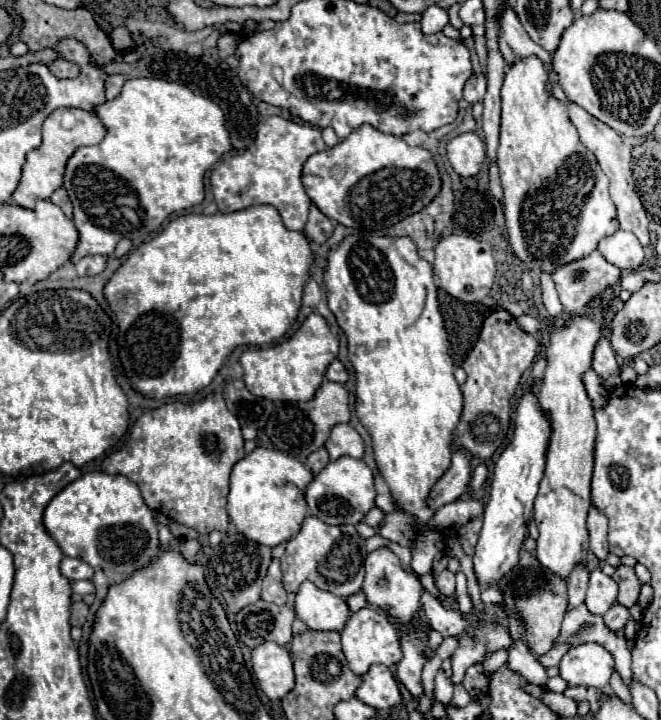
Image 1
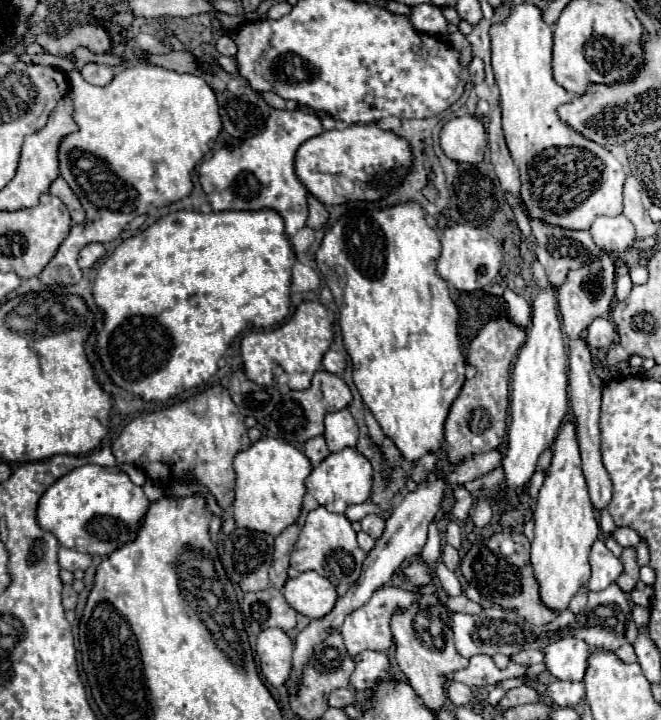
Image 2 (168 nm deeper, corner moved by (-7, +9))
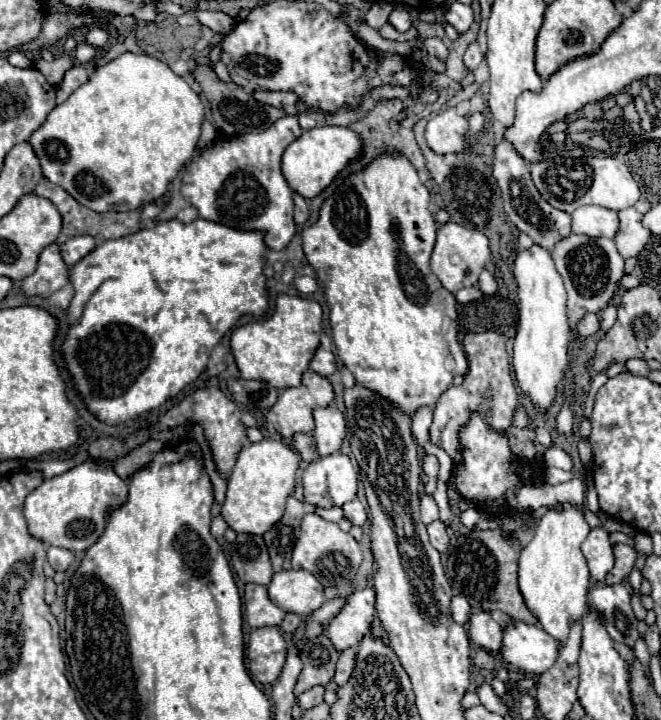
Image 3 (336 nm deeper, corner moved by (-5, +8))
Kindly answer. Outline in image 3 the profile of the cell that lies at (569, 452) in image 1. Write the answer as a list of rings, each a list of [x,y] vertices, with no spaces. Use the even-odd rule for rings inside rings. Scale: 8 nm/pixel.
[[[563,504],[563,512],[549,510],[545,516],[541,516],[533,540],[519,556],[519,590],[523,600],[539,620],[541,628],[553,636],[559,646],[565,644],[571,624],[587,610],[589,570],[581,552],[581,544],[587,534],[589,526],[583,518],[583,512],[571,504]]]

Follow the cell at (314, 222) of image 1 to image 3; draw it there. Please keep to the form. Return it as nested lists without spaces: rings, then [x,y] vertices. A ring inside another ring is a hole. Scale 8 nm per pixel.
[[[293,194],[293,202],[295,202],[295,222],[301,226],[307,222],[311,210],[309,210],[309,204],[305,202],[305,198],[299,194]]]

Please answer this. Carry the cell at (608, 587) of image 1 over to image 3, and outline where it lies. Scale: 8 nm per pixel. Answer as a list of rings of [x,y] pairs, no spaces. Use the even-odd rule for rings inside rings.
[[[591,528],[581,550],[587,558],[591,578],[601,582],[605,578],[605,574],[613,568],[613,548],[611,548],[607,530],[605,528]]]

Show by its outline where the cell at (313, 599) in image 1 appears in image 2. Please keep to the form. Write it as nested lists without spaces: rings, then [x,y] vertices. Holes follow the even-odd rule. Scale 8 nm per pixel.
[[[305,571],[289,579],[283,587],[283,595],[297,613],[309,619],[323,619],[339,599],[335,585],[315,571]]]

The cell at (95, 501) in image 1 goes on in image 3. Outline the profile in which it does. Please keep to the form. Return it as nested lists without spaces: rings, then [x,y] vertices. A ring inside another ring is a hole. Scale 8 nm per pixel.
[[[87,460],[59,476],[45,478],[41,486],[25,498],[23,512],[27,532],[47,546],[85,552],[103,534],[105,514],[109,514],[117,502],[125,502],[125,480],[121,480],[111,468]]]

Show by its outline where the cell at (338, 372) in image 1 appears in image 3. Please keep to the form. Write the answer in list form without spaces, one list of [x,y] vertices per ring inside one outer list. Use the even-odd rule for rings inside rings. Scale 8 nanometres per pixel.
[[[317,348],[309,368],[321,376],[329,376],[337,370],[337,364],[335,364],[335,356],[331,350],[325,350],[325,348]]]

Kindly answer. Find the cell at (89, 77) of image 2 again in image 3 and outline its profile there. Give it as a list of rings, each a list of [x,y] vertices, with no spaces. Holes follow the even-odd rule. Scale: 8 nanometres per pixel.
[[[75,64],[71,70],[67,70],[67,74],[63,76],[63,80],[57,88],[57,104],[65,102],[65,98],[69,98],[69,94],[73,94],[73,90],[77,86],[81,86],[81,82],[85,82],[85,78],[89,78],[89,70],[83,68],[81,64]]]

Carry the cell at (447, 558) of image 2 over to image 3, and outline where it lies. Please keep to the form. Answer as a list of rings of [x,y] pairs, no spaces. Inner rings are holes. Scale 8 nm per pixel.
[[[433,520],[431,524],[427,524],[427,532],[429,532],[429,540],[431,544],[439,550],[445,552],[449,546],[449,536],[445,532],[445,524],[441,520]]]

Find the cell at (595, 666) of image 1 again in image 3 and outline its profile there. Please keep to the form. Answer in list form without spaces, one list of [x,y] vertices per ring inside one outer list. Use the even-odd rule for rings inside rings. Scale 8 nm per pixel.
[[[511,620],[501,628],[501,632],[503,640],[499,656],[507,664],[519,670],[523,668],[531,674],[543,674],[557,660],[557,642],[549,638],[549,634],[545,634],[545,630],[541,630],[539,626]]]

